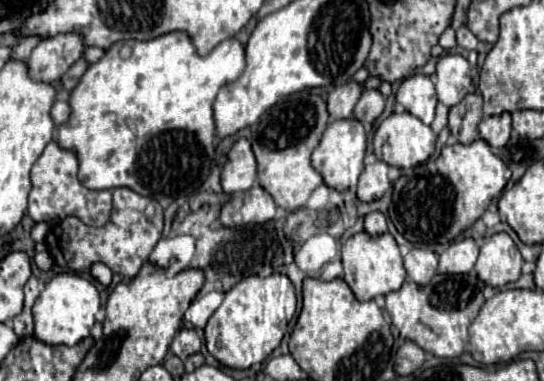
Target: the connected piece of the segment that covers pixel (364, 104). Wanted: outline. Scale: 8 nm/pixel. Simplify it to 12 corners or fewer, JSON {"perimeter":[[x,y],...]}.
{"perimeter":[[376,89],[364,91],[354,117],[374,123],[384,111],[384,97]]}

